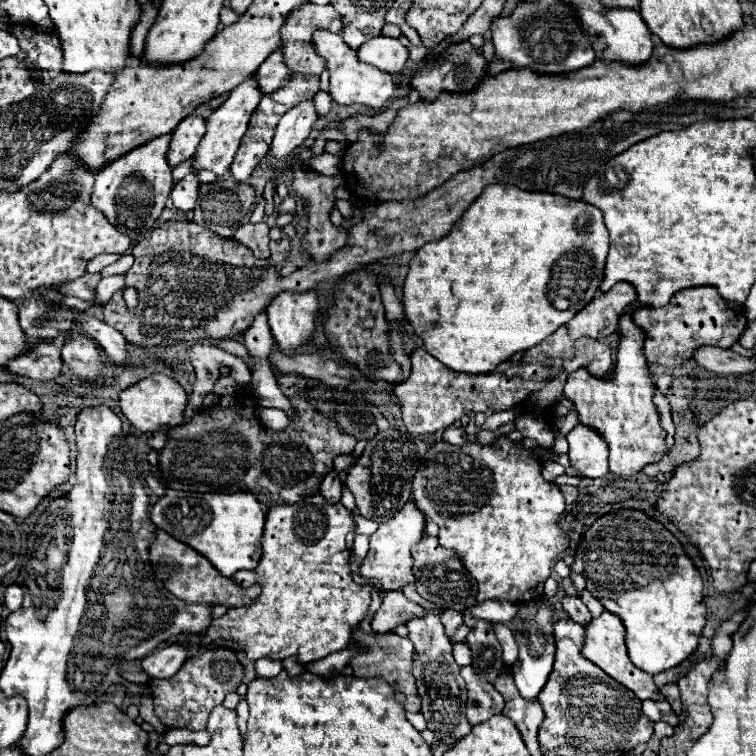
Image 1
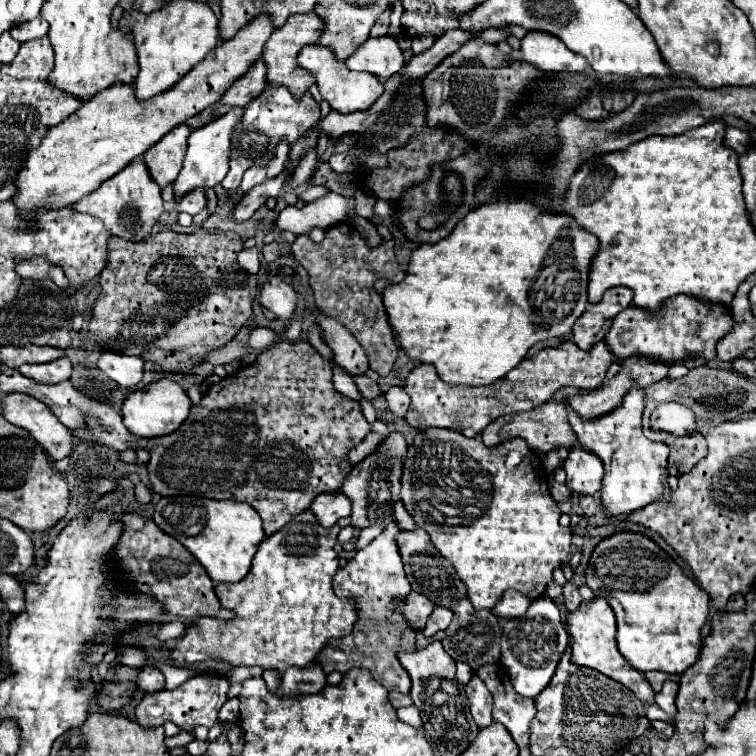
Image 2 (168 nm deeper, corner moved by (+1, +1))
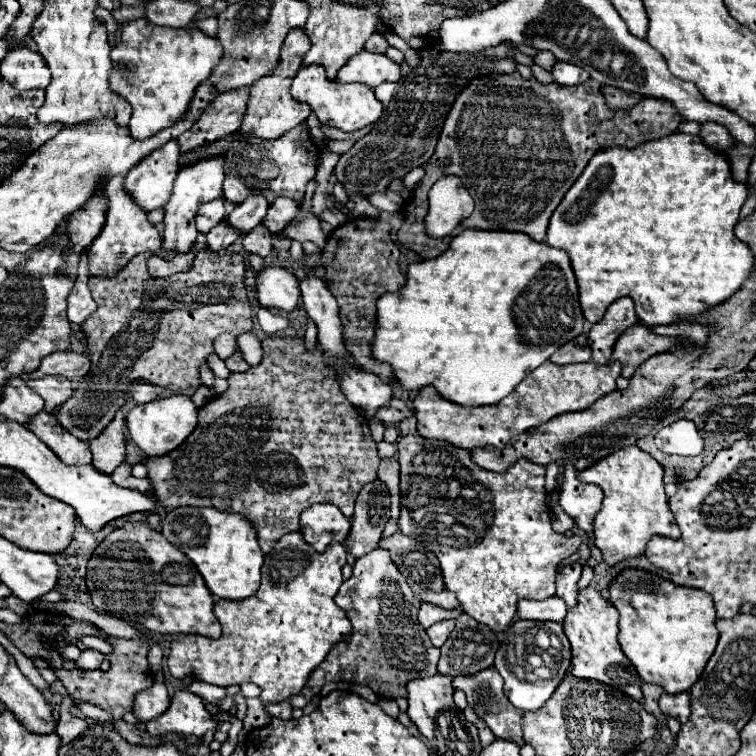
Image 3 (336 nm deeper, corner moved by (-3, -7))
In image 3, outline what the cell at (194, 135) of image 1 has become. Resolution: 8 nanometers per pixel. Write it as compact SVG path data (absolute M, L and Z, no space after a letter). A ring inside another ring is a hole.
M169 140L125 174L123 188L141 210L151 212L167 204L177 174L179 144L177 140Z

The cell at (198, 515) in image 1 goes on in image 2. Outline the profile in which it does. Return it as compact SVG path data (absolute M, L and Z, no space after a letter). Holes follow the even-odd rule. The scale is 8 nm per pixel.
M167 496L155 504L153 522L179 540L209 572L215 584L237 582L251 570L251 560L265 538L263 524L255 508L237 500L209 500L193 496Z

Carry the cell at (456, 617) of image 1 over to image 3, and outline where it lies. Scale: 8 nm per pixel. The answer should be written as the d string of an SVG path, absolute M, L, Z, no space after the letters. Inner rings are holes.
M443 620L443 622L437 622L437 624L433 624L429 630L427 630L427 634L429 634L429 638L431 638L431 642L433 642L433 646L437 646L437 648L441 648L443 644L445 644L445 640L449 638L449 634L453 632L453 628L455 628L455 622L453 620Z

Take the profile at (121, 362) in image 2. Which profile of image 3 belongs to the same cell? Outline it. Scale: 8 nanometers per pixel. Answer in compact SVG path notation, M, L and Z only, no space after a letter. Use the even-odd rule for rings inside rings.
M129 384L127 388L129 396L133 396L133 400L137 404L147 404L147 402L153 402L157 398L157 390L153 384Z

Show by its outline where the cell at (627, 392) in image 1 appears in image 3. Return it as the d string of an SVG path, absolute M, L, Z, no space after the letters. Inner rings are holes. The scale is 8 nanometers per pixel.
M627 446L591 468L577 472L577 478L585 484L595 484L603 490L605 500L599 516L595 516L593 534L595 546L601 550L605 564L615 566L625 558L635 558L645 554L647 542L653 536L679 538L681 532L675 526L671 516L667 496L663 490L663 468L647 452L637 446Z

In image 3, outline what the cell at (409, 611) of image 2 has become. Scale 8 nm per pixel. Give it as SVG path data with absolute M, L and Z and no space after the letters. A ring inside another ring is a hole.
M415 416L399 424L397 440L397 460L401 464L401 516L399 530L431 550L441 568L445 588L455 592L459 600L457 610L443 610L435 604L421 604L419 624L429 628L435 622L451 620L461 614L469 614L477 622L489 626L493 632L503 632L515 618L517 602L521 598L543 600L555 596L555 574L557 566L579 550L581 538L565 538L551 528L549 508L545 504L545 466L531 464L529 460L519 460L505 474L487 472L473 464L471 454L463 448L455 448L447 442L427 440L417 432ZM431 504L431 512L425 512L425 506Z

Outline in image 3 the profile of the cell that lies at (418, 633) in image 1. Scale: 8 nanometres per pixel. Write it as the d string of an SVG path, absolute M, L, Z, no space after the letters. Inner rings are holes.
M435 674L431 678L413 680L409 682L409 718L417 726L419 734L427 740L433 740L435 736L435 722L437 716L445 710L453 710L453 688L451 688L451 676Z

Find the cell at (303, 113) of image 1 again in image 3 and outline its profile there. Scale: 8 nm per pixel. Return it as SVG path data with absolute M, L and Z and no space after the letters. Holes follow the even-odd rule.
M251 194L243 204L235 206L235 210L227 216L227 224L243 234L251 232L255 226L261 224L261 220L267 214L267 200L265 196L259 194Z

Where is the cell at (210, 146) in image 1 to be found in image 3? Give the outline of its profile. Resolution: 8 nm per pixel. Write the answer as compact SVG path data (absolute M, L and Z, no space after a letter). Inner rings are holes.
M221 156L181 168L181 172L175 178L171 198L165 204L165 218L163 218L165 230L163 230L161 250L175 250L177 254L185 254L191 250L191 246L195 244L195 238L197 238L197 230L195 230L197 208L201 204L211 202L221 196L223 180L225 180L225 172L223 172L223 158Z

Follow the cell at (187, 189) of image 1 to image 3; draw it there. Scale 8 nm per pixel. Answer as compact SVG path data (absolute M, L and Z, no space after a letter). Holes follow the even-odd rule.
M215 198L213 202L207 202L199 208L197 212L197 230L199 232L209 232L213 226L217 226L219 222L225 220L225 208L223 208L223 198Z

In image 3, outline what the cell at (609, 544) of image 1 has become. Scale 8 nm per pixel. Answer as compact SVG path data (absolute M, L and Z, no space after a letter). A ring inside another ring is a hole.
M627 568L619 578L613 580L609 588L609 600L619 610L619 644L639 676L645 682L659 684L667 694L687 692L701 676L707 660L717 646L715 608L711 596L703 590L675 586L671 580L663 580L643 570Z

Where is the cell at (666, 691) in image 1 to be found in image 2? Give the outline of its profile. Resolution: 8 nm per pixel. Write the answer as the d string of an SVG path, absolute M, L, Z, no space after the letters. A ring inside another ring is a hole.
M665 680L663 684L663 690L655 696L655 702L669 714L669 718L675 716L675 696L677 696L677 688L679 684L675 680Z

